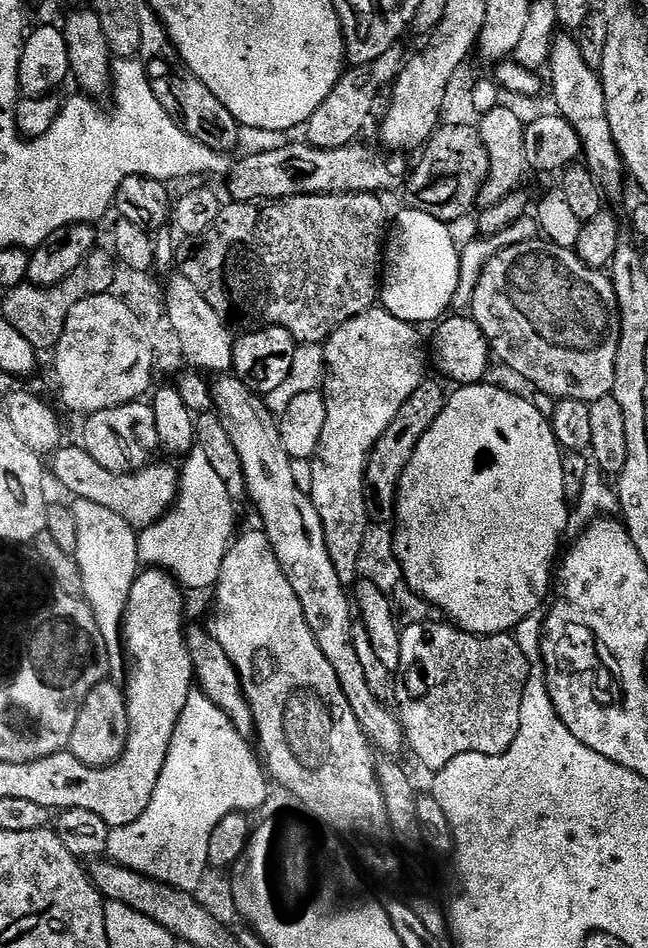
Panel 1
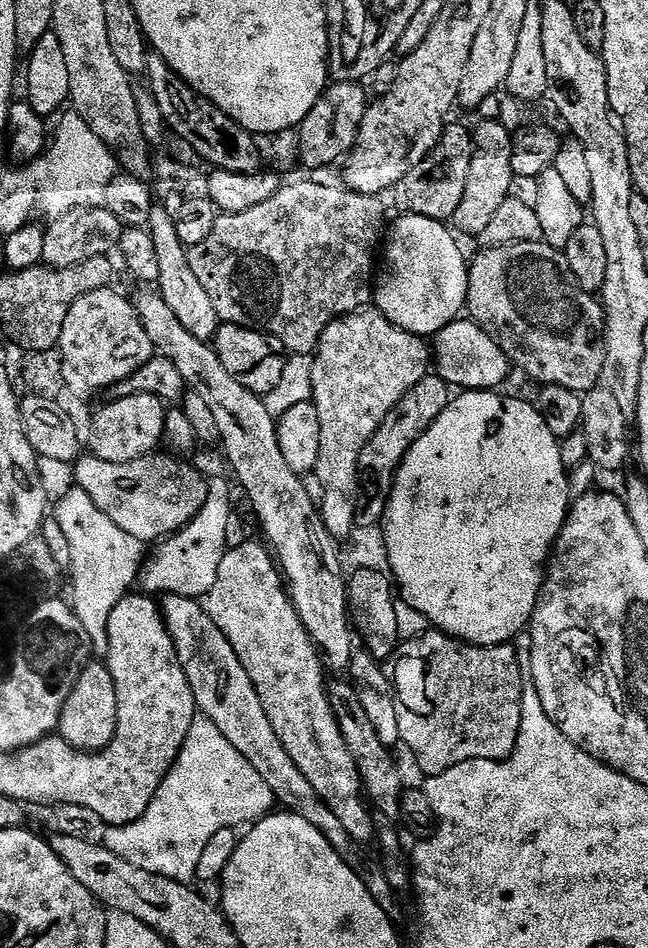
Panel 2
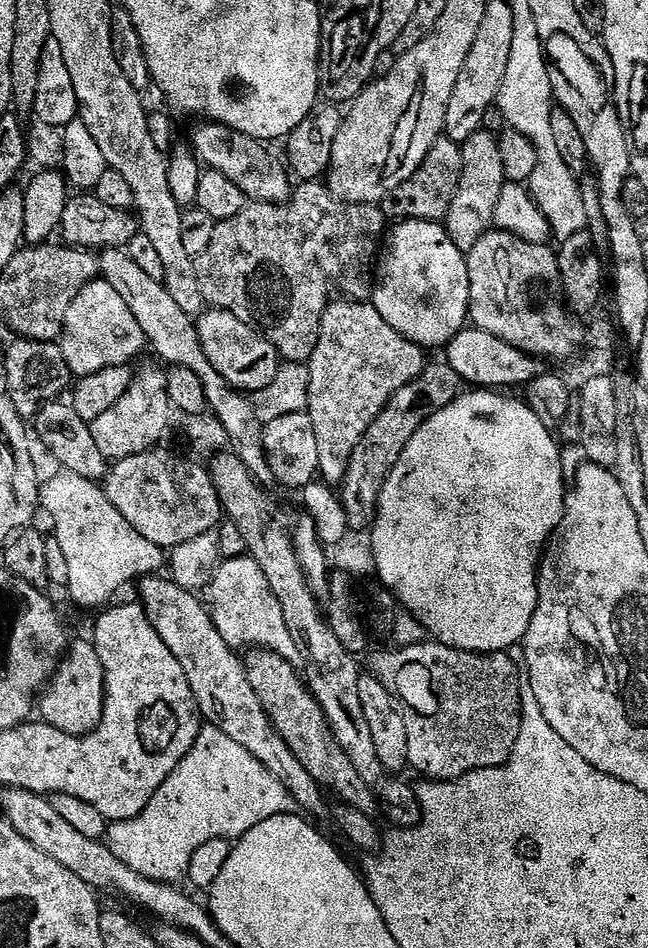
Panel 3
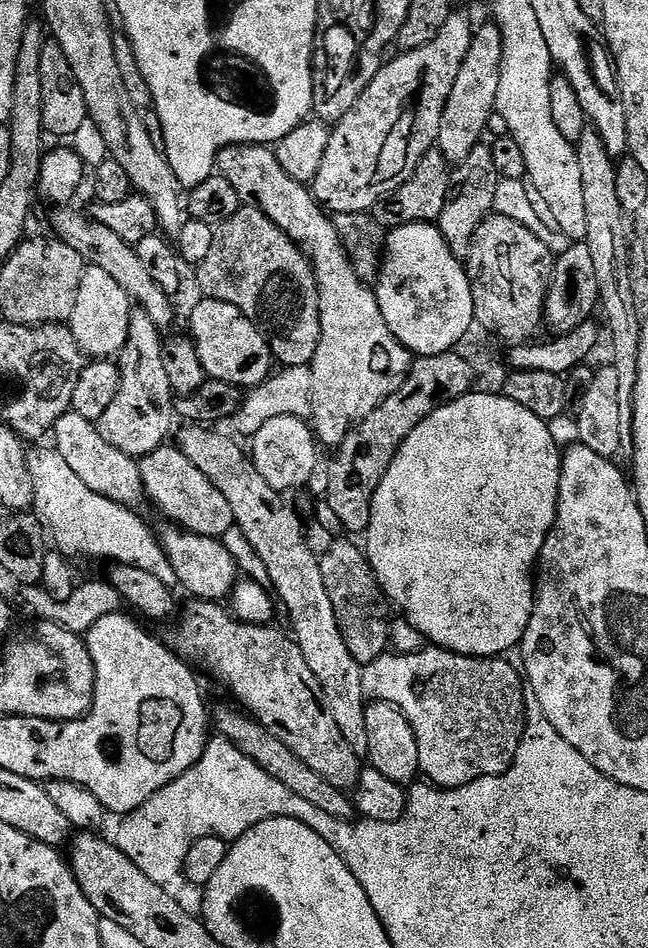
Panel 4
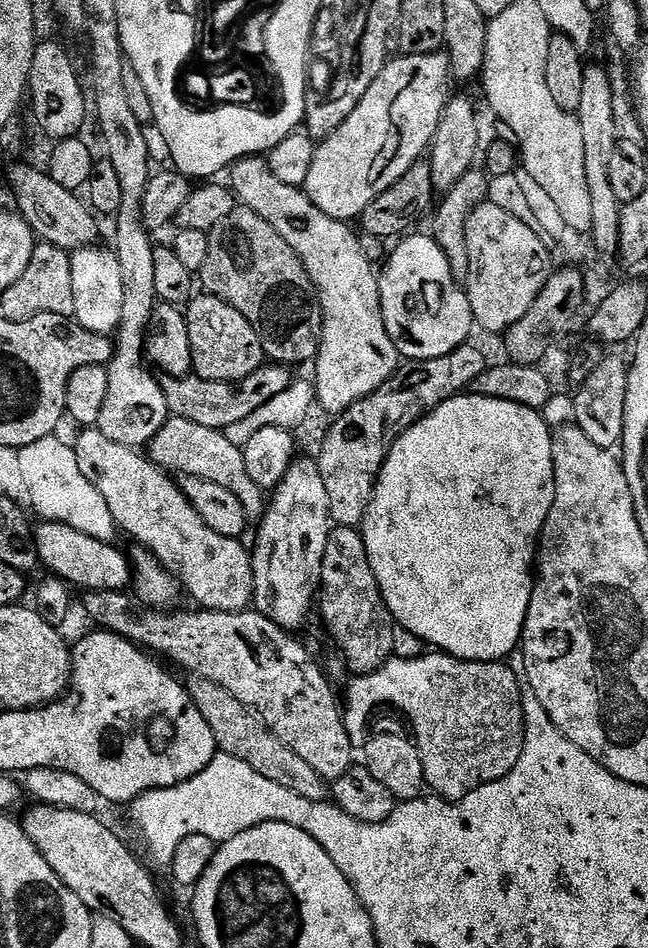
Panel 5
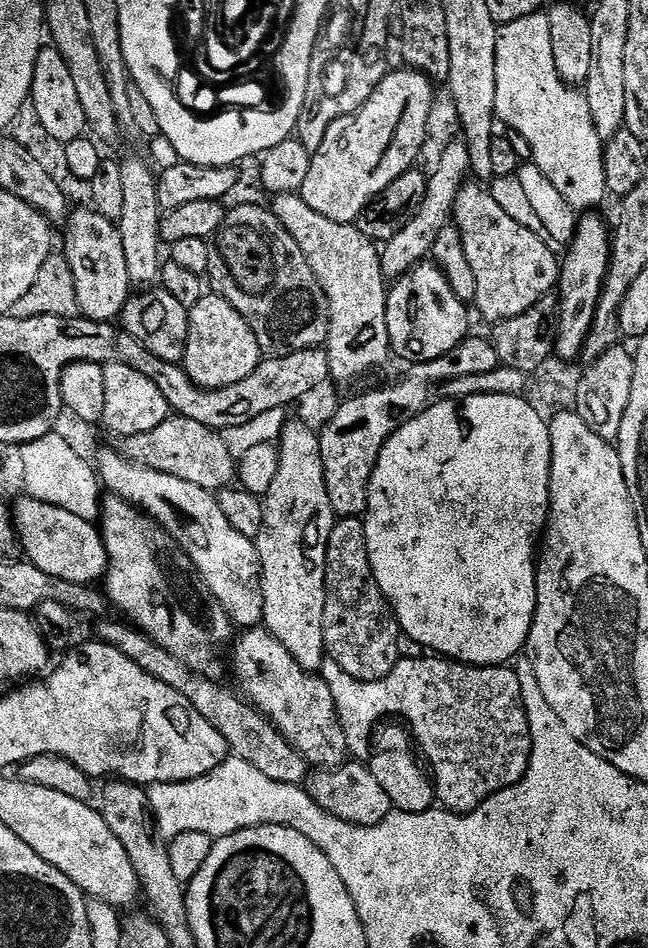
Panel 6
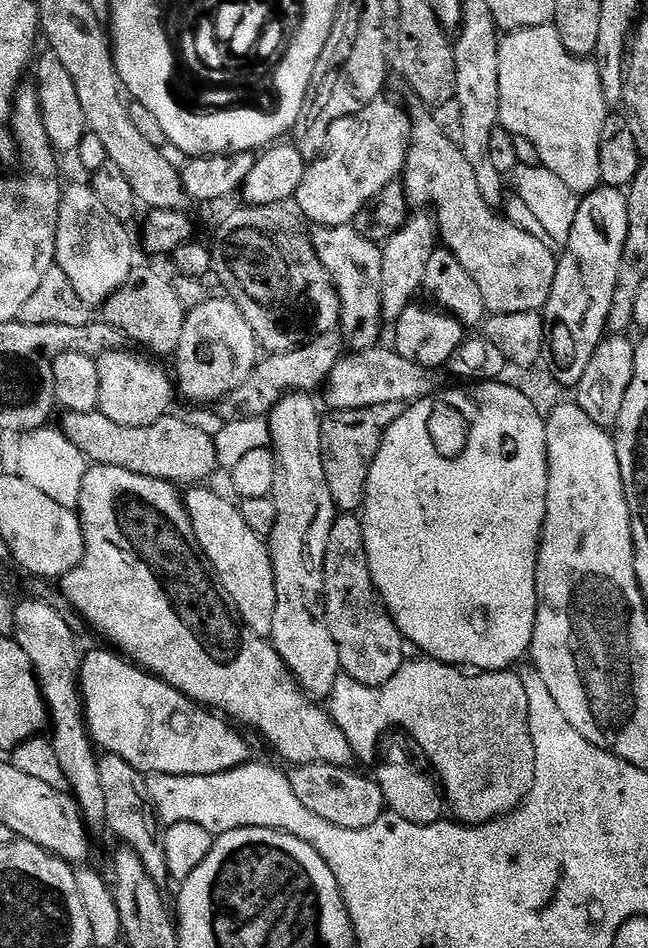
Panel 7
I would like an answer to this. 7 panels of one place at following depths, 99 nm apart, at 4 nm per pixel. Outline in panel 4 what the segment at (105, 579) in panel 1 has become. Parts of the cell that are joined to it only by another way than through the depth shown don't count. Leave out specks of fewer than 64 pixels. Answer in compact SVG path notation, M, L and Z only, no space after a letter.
M49 450L44 460L48 464L55 462L56 472L48 472L44 464L32 462L28 465L32 475L34 508L37 513L44 512L47 531L56 535L55 547L64 556L112 560L113 565L129 564L132 568L146 570L162 578L162 582L170 589L175 589L181 583L182 577L174 574L168 553L160 544L157 533L152 533L143 520L132 513L135 511L131 507L114 502L102 494L94 494L94 490L90 490L90 486L86 486L86 482L82 482L82 478L78 478L70 466L66 466L66 458L55 451Z

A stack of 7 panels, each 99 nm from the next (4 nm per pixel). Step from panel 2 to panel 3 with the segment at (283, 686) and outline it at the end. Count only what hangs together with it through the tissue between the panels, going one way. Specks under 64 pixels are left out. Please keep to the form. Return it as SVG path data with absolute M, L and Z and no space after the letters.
M247 554L227 560L212 573L206 589L206 600L214 626L218 626L218 634L222 634L234 649L264 649L277 652L284 660L295 661L298 656L296 643L294 638L290 638L286 618L282 618L282 606L278 606L278 598L274 598L274 590L270 590L270 582L266 582L262 566Z

